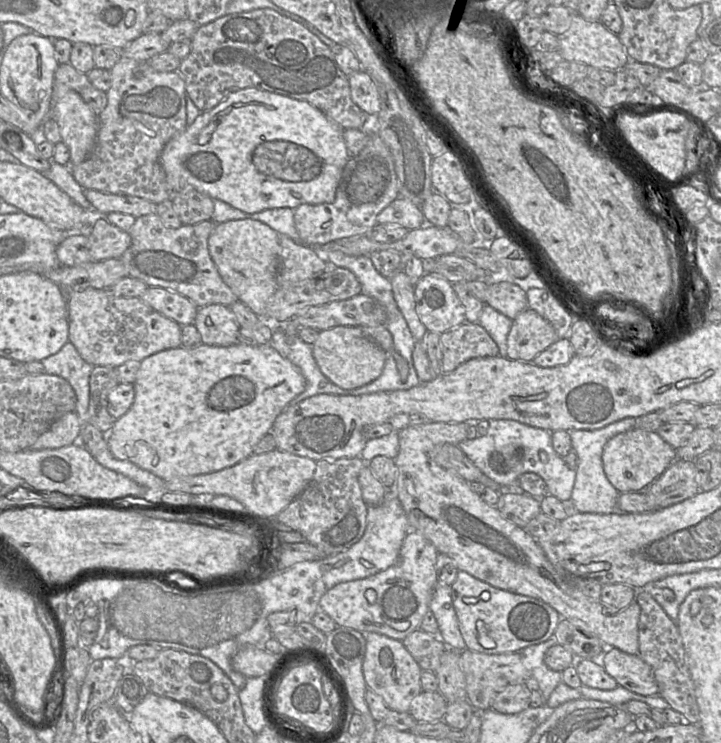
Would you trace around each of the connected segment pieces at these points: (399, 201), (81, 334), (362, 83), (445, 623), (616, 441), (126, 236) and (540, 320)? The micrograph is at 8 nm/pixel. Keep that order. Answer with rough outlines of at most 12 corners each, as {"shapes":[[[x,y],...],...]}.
{"shapes":[[[399,196],[377,223],[413,230],[426,225],[421,206]],[[65,290],[68,335],[93,366],[181,346],[140,297]],[[363,70],[348,76],[352,101],[366,114],[380,111],[378,88]],[[437,583],[429,609],[438,637],[455,651],[466,648],[451,588]],[[657,432],[607,441],[602,462],[620,492],[644,491],[677,459]],[[102,216],[85,233],[95,261],[120,259],[128,231]],[[527,308],[513,319],[507,357],[532,362],[558,339]]]}

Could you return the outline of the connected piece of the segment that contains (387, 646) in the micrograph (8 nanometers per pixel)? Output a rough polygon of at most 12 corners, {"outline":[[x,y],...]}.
{"outline":[[366,640],[367,687],[386,705],[409,712],[422,669],[400,640]]}

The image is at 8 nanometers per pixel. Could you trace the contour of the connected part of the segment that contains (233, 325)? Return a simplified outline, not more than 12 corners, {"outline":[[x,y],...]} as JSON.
{"outline":[[226,305],[198,308],[193,325],[203,344],[238,343],[240,326]]}

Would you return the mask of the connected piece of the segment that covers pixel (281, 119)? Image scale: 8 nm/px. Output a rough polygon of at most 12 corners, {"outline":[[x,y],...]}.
{"outline":[[232,92],[163,148],[175,193],[331,203],[350,158],[306,101]]}

